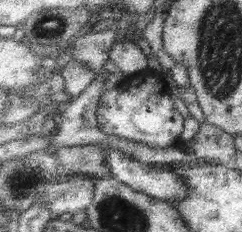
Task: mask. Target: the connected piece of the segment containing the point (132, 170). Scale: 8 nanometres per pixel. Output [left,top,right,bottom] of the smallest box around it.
[105,150,190,206]

